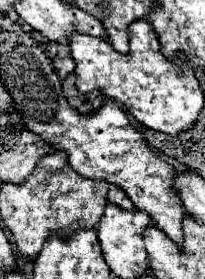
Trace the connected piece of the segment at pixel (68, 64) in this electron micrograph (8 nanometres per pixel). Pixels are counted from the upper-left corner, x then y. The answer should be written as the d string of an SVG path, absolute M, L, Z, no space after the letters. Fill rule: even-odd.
M54 59L52 67L60 79L66 79L74 71L76 63L74 63L74 59Z

